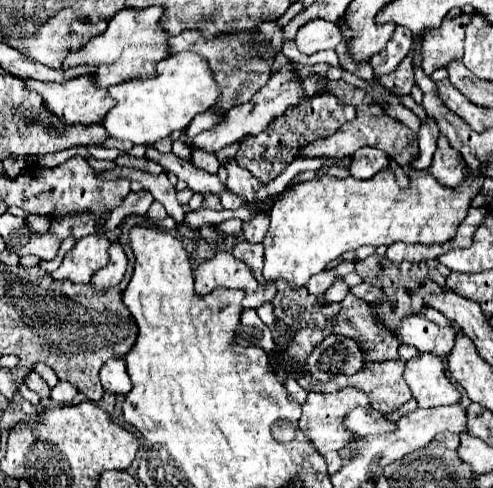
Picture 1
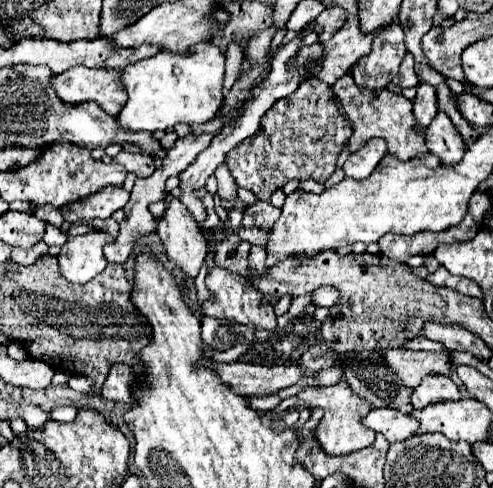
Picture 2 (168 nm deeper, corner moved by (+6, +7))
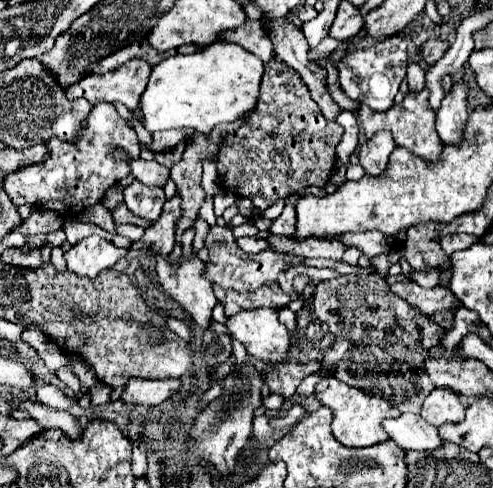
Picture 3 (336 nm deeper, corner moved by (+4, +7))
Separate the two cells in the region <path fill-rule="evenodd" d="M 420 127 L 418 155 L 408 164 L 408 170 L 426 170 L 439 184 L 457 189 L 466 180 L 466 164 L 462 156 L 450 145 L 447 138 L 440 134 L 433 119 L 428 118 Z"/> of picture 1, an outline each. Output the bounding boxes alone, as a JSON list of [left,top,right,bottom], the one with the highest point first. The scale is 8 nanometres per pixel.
[[408,118,440,170],[426,134,466,189]]

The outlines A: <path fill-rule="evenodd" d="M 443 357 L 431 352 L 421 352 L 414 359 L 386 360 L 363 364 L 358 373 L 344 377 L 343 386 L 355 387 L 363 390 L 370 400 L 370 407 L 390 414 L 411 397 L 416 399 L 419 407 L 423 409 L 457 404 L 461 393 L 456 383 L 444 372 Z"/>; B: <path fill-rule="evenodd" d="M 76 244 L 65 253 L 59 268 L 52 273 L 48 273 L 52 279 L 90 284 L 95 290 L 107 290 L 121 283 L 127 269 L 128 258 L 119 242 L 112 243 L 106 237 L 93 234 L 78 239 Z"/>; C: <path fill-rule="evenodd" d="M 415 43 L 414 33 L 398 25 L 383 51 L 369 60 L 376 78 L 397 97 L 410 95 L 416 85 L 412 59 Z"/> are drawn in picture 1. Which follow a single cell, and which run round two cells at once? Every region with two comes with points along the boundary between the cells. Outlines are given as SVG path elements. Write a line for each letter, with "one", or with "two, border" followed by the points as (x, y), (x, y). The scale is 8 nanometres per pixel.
A: two, border (406, 361), (402, 377), (412, 396)
B: two, border (112, 243), (108, 250), (108, 261), (90, 276), (89, 283)
C: two, border (412, 53), (410, 52), (393, 70), (382, 74), (379, 78)

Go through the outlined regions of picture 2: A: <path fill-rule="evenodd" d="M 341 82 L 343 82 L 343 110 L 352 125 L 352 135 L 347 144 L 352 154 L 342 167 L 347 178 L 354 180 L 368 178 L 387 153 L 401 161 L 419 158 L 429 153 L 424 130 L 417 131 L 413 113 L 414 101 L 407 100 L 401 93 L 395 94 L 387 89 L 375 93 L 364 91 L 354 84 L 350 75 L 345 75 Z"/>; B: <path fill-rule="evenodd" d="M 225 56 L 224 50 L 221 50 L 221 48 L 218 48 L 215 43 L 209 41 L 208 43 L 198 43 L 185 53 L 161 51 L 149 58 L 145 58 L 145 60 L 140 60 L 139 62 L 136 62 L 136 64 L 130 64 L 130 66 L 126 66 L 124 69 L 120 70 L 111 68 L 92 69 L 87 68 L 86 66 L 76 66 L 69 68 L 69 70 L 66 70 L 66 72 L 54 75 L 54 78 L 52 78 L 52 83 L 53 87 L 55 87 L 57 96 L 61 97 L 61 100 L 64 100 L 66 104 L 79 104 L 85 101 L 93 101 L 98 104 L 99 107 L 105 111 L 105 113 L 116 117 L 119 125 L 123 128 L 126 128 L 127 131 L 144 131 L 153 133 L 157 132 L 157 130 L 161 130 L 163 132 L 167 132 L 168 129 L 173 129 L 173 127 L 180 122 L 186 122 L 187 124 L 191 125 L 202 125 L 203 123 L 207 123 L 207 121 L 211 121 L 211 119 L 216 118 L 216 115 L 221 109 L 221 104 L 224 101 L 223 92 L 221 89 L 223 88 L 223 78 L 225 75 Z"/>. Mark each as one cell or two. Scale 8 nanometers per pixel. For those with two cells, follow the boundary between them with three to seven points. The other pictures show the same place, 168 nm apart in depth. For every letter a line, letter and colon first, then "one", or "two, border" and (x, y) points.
A: two, border (388, 152), (384, 141), (380, 137), (375, 136), (352, 153)
B: two, border (120, 70), (119, 79), (127, 92), (127, 98), (117, 116)

